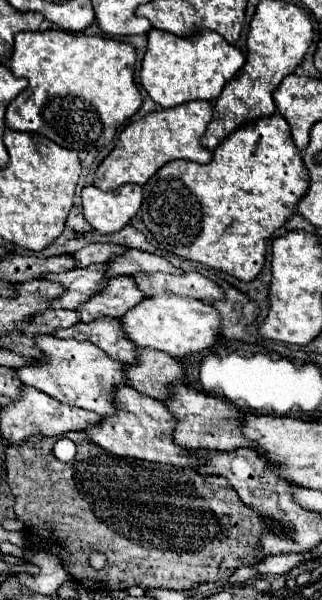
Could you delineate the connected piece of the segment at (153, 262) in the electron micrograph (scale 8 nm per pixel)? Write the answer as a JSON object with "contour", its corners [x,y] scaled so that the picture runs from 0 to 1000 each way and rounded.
{"contour":[[[391,417],[379,427],[366,427],[354,437],[335,440],[335,453],[342,463],[354,460],[410,460],[410,457],[478,457],[478,453],[522,453],[522,457],[571,457],[571,450],[540,447],[522,433],[484,427],[484,423],[460,423],[441,417]]]}

